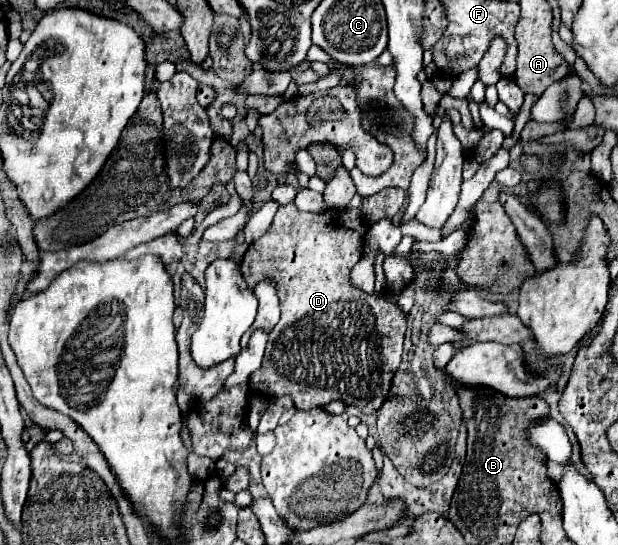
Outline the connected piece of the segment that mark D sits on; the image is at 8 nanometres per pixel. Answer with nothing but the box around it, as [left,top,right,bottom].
[240,188,408,414]

